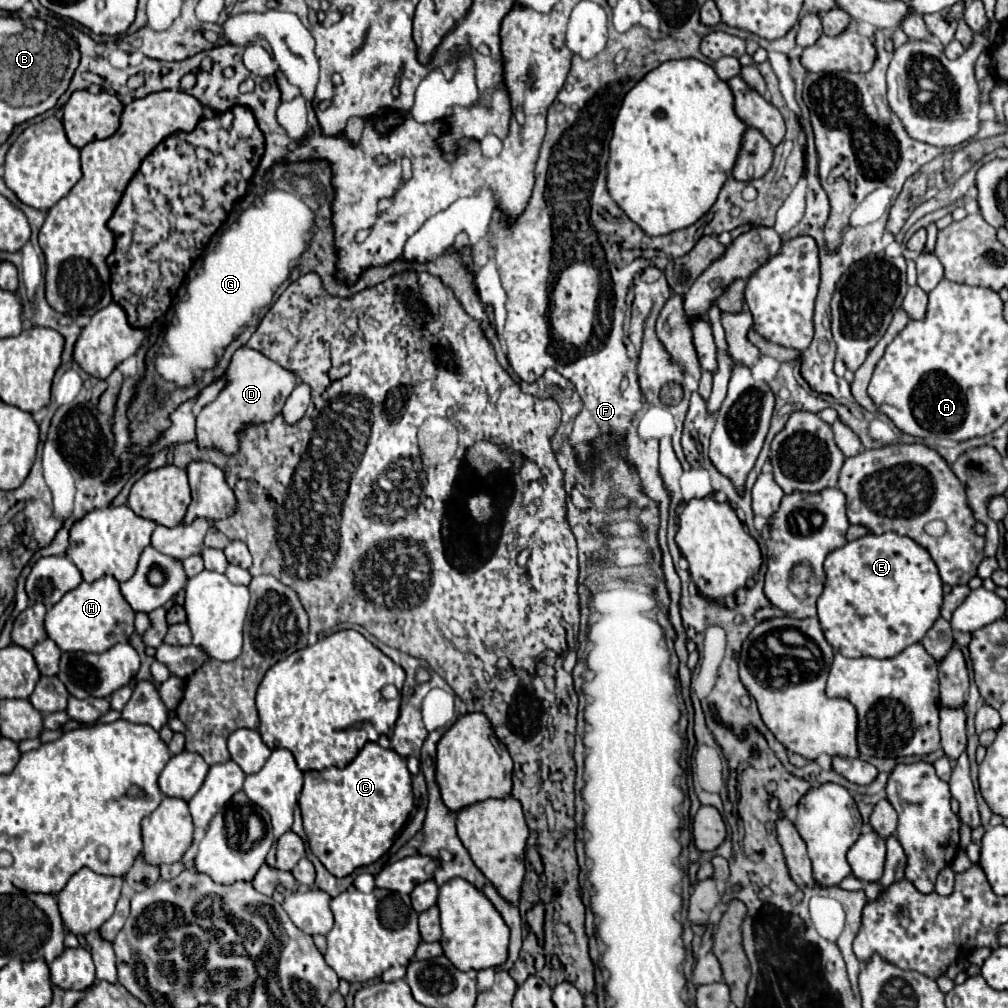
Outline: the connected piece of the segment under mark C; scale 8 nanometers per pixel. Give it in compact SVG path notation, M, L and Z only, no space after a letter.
M368 742L344 768L332 766L320 772L306 772L298 804L302 810L310 850L334 876L342 878L360 866L376 862L394 844L409 819L410 810L414 808L412 774L406 768L406 760L392 752L392 748L382 748L376 742Z

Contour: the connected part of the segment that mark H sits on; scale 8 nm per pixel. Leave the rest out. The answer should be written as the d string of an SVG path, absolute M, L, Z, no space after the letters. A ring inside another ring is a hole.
M102 576L94 582L82 582L66 592L46 614L46 632L64 652L106 652L118 642L128 642L134 632L134 612L128 608L114 576Z

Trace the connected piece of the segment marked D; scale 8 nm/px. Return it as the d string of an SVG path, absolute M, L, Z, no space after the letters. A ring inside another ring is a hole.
M238 348L232 356L228 376L226 376L226 386L218 394L218 398L210 404L206 404L200 414L196 416L196 440L200 446L216 446L224 454L234 454L238 450L238 440L236 432L242 428L246 422L262 422L262 420L272 420L278 412L282 412L282 406L294 386L300 382L300 378L276 364L274 360L268 360L264 354L252 350L252 348Z

